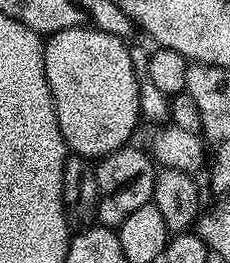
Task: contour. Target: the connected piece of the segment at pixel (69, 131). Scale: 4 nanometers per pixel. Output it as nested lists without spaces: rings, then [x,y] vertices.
[[[93,27],[65,29],[50,35],[45,42],[44,64],[48,86],[56,104],[56,119],[59,120],[60,134],[68,151],[76,157],[100,160],[113,151],[121,149],[140,123],[139,92],[140,77],[135,72],[128,43],[114,34],[105,33]]]

